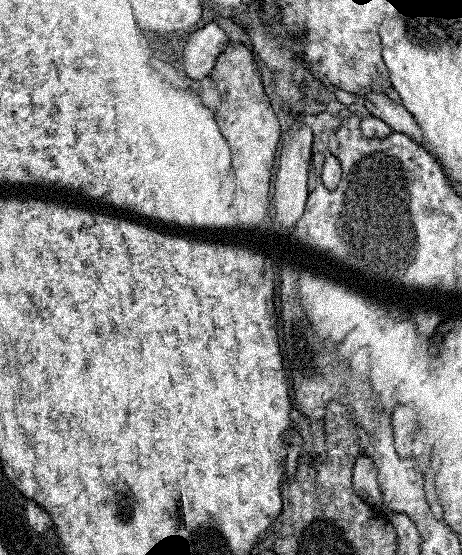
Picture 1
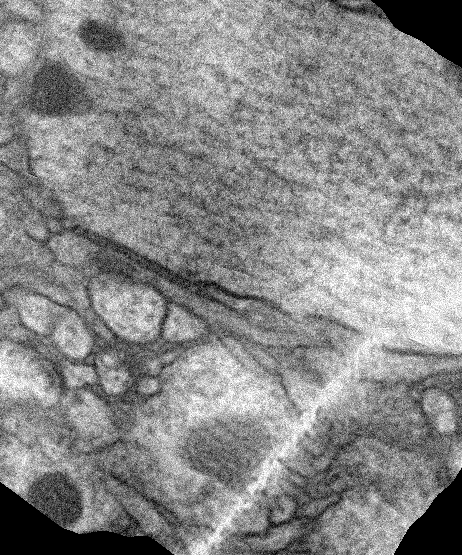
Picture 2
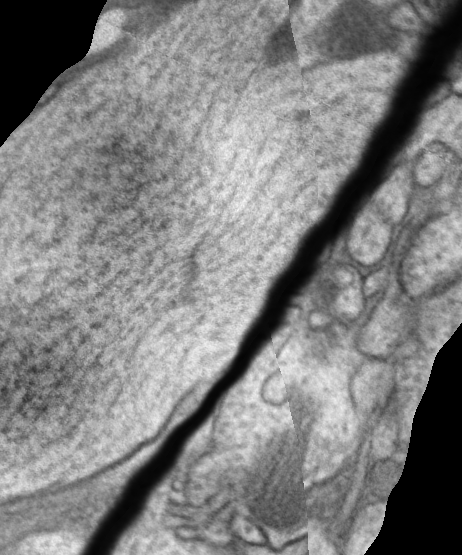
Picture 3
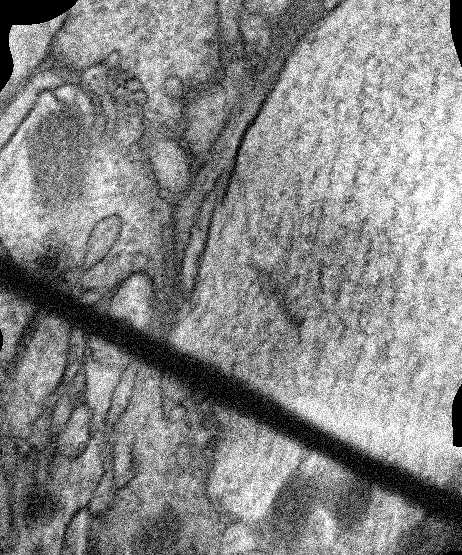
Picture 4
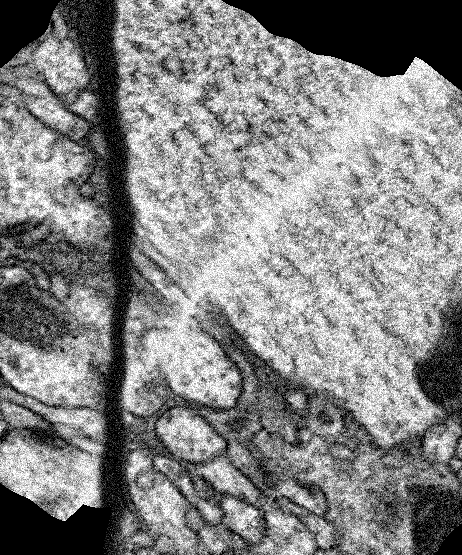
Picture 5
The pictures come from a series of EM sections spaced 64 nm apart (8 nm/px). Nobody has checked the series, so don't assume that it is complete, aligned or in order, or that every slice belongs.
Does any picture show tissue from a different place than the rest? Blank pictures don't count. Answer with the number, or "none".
none

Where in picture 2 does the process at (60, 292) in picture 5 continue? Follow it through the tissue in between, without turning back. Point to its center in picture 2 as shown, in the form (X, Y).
(314, 508)

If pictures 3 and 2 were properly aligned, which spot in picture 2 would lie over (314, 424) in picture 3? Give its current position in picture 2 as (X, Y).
(204, 470)

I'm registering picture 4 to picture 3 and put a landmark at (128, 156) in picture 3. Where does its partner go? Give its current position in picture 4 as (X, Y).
(396, 379)

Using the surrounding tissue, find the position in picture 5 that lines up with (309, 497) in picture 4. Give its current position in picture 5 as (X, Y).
(445, 368)

